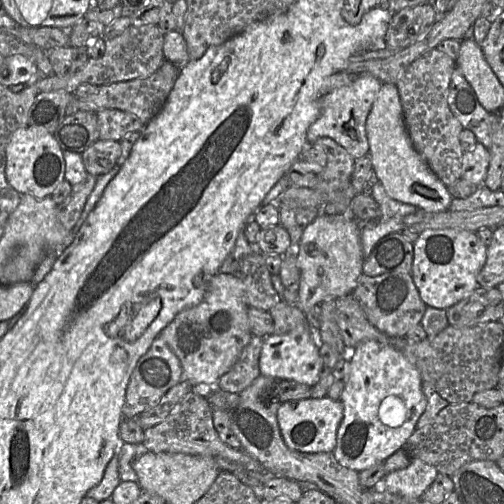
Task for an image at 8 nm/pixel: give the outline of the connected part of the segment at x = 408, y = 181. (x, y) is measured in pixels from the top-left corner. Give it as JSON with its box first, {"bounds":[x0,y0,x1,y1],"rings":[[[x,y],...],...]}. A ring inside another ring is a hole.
{"bounds":[366,83,453,212],"rings":[[[382,83],[366,122],[369,156],[388,195],[427,212],[446,212],[453,200],[447,186],[414,148],[404,123],[403,107],[395,84]]]}

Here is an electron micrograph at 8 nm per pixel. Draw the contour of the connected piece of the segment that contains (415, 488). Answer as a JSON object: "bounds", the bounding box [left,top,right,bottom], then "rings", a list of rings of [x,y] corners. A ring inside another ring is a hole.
{"bounds":[382,459,438,498],"rings":[[[412,459],[406,468],[386,474],[382,480],[389,493],[420,498],[438,473],[434,466],[419,459]]]}

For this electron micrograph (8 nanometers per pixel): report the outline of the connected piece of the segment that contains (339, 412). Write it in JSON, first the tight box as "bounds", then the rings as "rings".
{"bounds":[277,396,343,453],"rings":[[[328,396],[284,401],[277,410],[281,435],[286,445],[303,453],[333,452],[336,447],[337,431],[343,415],[342,402],[333,400]]]}

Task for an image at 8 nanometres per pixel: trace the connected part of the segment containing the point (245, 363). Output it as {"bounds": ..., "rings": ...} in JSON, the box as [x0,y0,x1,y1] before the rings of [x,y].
{"bounds":[218,336,265,393],"rings":[[[252,336],[236,363],[223,374],[218,387],[231,393],[241,393],[260,375],[259,358],[265,337]]]}

